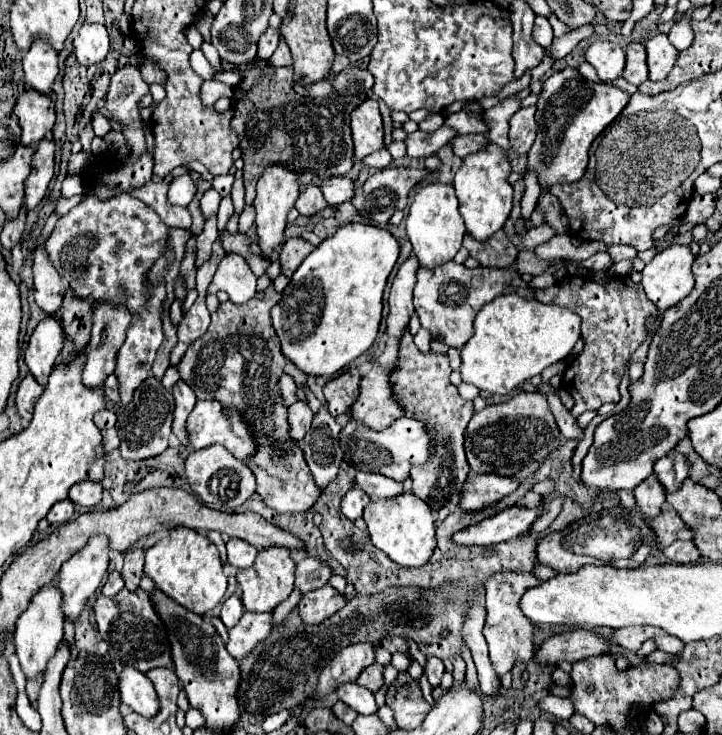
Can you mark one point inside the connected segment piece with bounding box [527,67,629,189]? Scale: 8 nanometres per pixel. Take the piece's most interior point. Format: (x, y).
(571, 111)

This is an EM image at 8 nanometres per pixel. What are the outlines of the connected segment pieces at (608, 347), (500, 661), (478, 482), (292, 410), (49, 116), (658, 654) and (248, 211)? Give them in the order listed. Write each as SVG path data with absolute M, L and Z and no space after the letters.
M565 277L553 287L537 289L537 299L549 305L569 307L581 317L581 337L585 341L583 353L575 359L563 375L563 387L573 395L575 405L571 409L573 417L579 417L585 411L597 411L603 403L619 403L619 383L627 369L631 355L647 339L647 319L661 321L659 309L651 303L641 283L633 283L629 277L611 279L607 283L597 283L591 277Z
M501 573L489 577L485 583L487 589L487 621L483 635L489 643L489 657L495 667L499 679L511 671L515 659L529 661L529 653L533 653L533 623L519 611L519 597L527 587L539 585L539 579L533 573Z
M477 475L475 481L467 481L461 497L461 507L465 511L475 511L487 507L501 497L513 493L519 483L501 475Z
M297 401L289 407L289 425L291 425L291 439L301 441L305 437L305 433L311 427L311 419L313 419L313 411L309 407L307 401Z
M25 91L13 109L19 117L21 125L21 143L37 145L41 139L49 137L55 125L55 109L49 95L41 95L39 91Z
M656 650L644 657L647 663L665 663L665 662L676 662L679 657L674 654L668 654L663 651Z
M251 205L251 207L245 207L239 217L239 233L245 233L253 225L253 221L255 221L255 207Z

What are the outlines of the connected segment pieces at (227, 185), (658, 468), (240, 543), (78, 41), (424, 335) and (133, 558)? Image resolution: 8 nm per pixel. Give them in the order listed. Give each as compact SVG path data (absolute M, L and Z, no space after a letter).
M231 174L219 175L213 178L212 188L214 188L222 197L230 194L235 177Z
M675 449L655 463L655 477L665 487L667 493L677 491L687 475L689 475L689 461Z
M229 539L227 541L227 559L229 559L229 565L233 565L237 569L253 567L257 553L259 551L253 545L249 545L247 541L243 541L243 539Z
M85 23L79 31L79 35L73 41L73 51L75 51L77 61L85 67L101 63L111 51L109 41L111 39L109 39L109 33L107 33L105 25Z
M421 327L419 329L419 333L415 335L415 345L417 345L417 349L421 351L421 353L425 353L425 355L429 355L431 353L431 335Z
M135 549L125 553L125 565L121 569L121 575L125 577L125 587L129 591L137 591L141 577L143 577L143 565L145 565L145 551Z

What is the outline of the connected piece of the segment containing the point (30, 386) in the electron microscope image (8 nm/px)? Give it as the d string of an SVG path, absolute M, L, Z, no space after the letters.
M31 373L19 383L15 401L17 401L19 415L21 415L21 419L23 419L23 427L25 427L27 423L31 423L33 411L35 411L35 403L37 403L37 399L43 395L43 389L45 389L45 387L39 385Z

